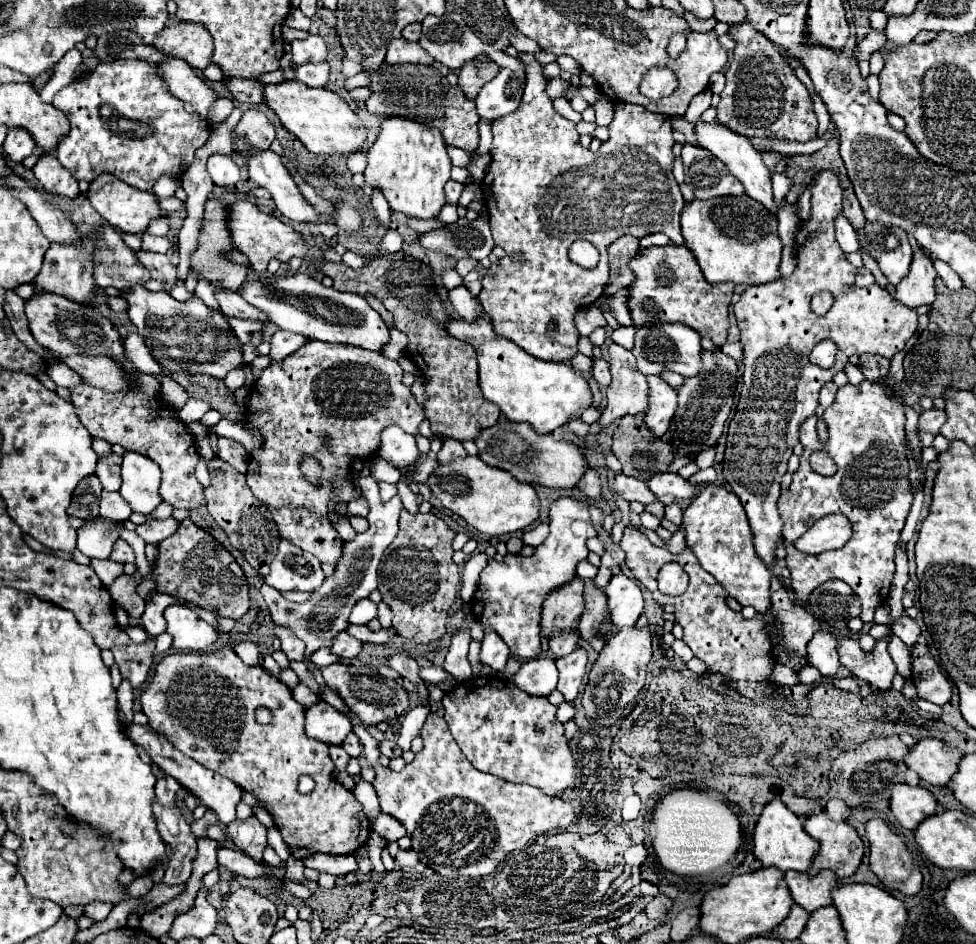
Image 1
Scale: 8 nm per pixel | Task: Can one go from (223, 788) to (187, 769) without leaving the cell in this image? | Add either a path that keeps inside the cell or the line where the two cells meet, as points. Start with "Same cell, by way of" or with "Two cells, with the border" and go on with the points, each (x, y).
Same cell, by way of (218, 794), (193, 772)

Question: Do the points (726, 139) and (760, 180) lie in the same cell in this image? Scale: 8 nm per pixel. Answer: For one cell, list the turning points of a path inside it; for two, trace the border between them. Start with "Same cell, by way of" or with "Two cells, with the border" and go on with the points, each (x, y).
Same cell, by way of (740, 156), (760, 179)

